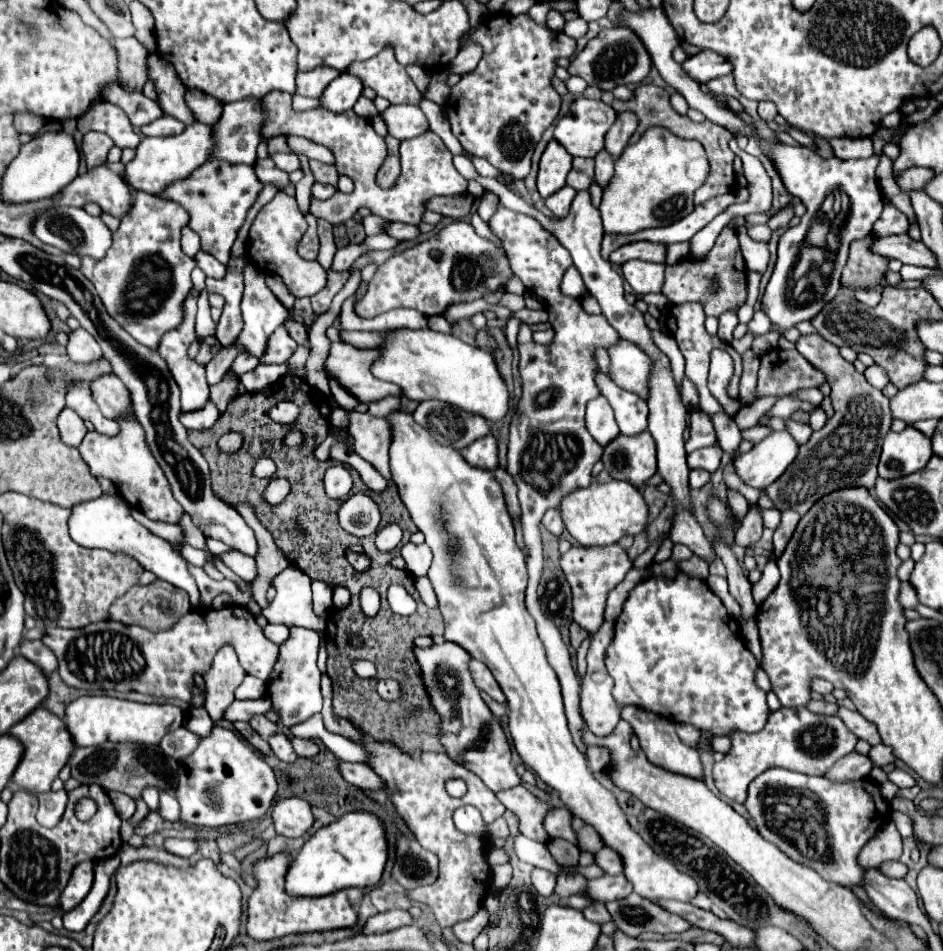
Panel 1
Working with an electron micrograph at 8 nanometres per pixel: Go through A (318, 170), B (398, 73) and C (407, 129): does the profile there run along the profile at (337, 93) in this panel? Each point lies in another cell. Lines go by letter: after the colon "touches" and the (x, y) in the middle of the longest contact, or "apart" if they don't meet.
A: apart
B: touches (358, 76)
C: apart

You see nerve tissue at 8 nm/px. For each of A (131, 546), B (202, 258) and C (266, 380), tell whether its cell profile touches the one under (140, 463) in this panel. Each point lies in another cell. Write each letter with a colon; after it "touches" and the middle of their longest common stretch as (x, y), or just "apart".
A: touches (125, 500)
B: apart
C: apart

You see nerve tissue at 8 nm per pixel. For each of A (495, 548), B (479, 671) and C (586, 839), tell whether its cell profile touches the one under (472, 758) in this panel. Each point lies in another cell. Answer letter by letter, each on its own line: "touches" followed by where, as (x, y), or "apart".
A: touches (459, 646)
B: touches (471, 677)
C: apart

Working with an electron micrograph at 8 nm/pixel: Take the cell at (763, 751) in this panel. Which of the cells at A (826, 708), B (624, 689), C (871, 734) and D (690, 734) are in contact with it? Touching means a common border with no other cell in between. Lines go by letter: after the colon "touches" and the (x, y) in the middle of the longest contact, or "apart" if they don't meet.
A: touches (819, 714)
B: touches (756, 731)
C: touches (847, 726)
D: apart

